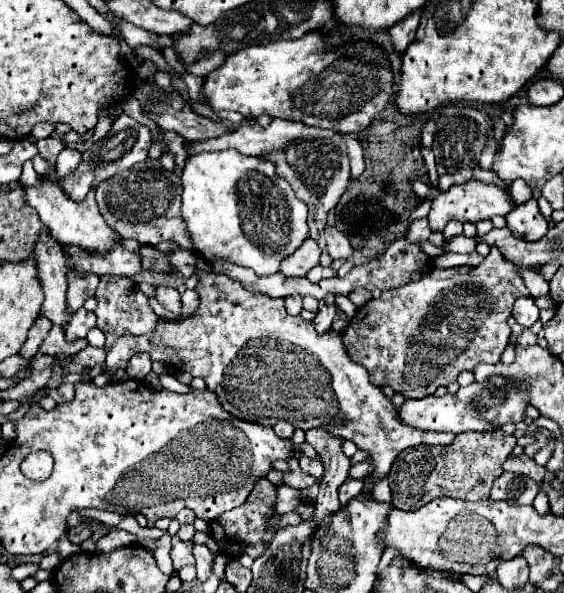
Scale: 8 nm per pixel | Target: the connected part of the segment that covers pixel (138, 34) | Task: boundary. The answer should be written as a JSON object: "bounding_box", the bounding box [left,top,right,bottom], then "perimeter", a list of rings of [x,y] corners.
{"bounding_box":[115,17,173,49],"perimeter":[[[115,17],[115,21],[117,21],[119,29],[123,31],[123,37],[125,37],[127,45],[131,45],[131,47],[137,47],[137,45],[151,45],[151,47],[155,47],[155,49],[173,47],[171,37],[157,37],[157,35],[153,35],[153,33],[147,33],[147,31],[143,31],[143,29],[135,27],[133,23],[127,23],[125,19],[117,19],[117,17]]]}

